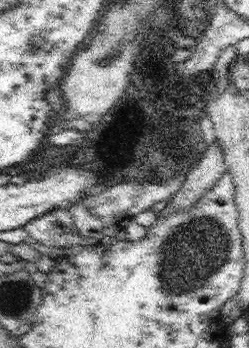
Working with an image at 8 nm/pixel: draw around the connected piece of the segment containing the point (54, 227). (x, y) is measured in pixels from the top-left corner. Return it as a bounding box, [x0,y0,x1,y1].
[23,205,96,249]

